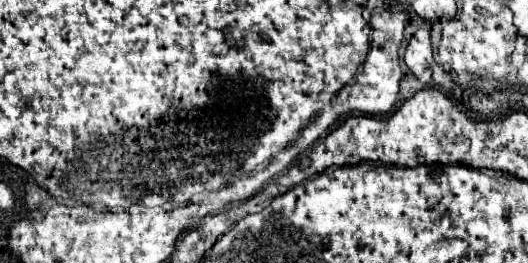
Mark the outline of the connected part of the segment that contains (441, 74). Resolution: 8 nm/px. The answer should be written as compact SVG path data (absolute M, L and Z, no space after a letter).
M418 29L412 35L404 53L404 63L422 83L438 89L454 89L450 75L432 57L430 33L426 29Z

